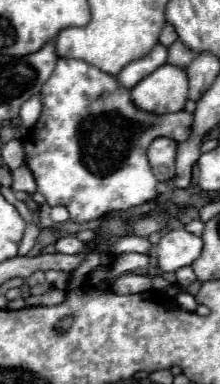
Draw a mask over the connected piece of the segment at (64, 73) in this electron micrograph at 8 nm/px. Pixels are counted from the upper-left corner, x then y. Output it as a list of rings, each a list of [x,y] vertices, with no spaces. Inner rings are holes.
[[[58,59],[52,77],[40,93],[40,119],[22,137],[26,167],[34,175],[38,193],[46,197],[50,207],[66,207],[76,223],[100,219],[106,211],[152,201],[158,179],[146,157],[148,145],[156,137],[186,141],[194,121],[194,115],[184,109],[156,115],[128,105],[124,113],[118,113],[116,123],[102,117],[92,127],[92,101],[100,95],[130,95],[130,89],[82,59]]]

